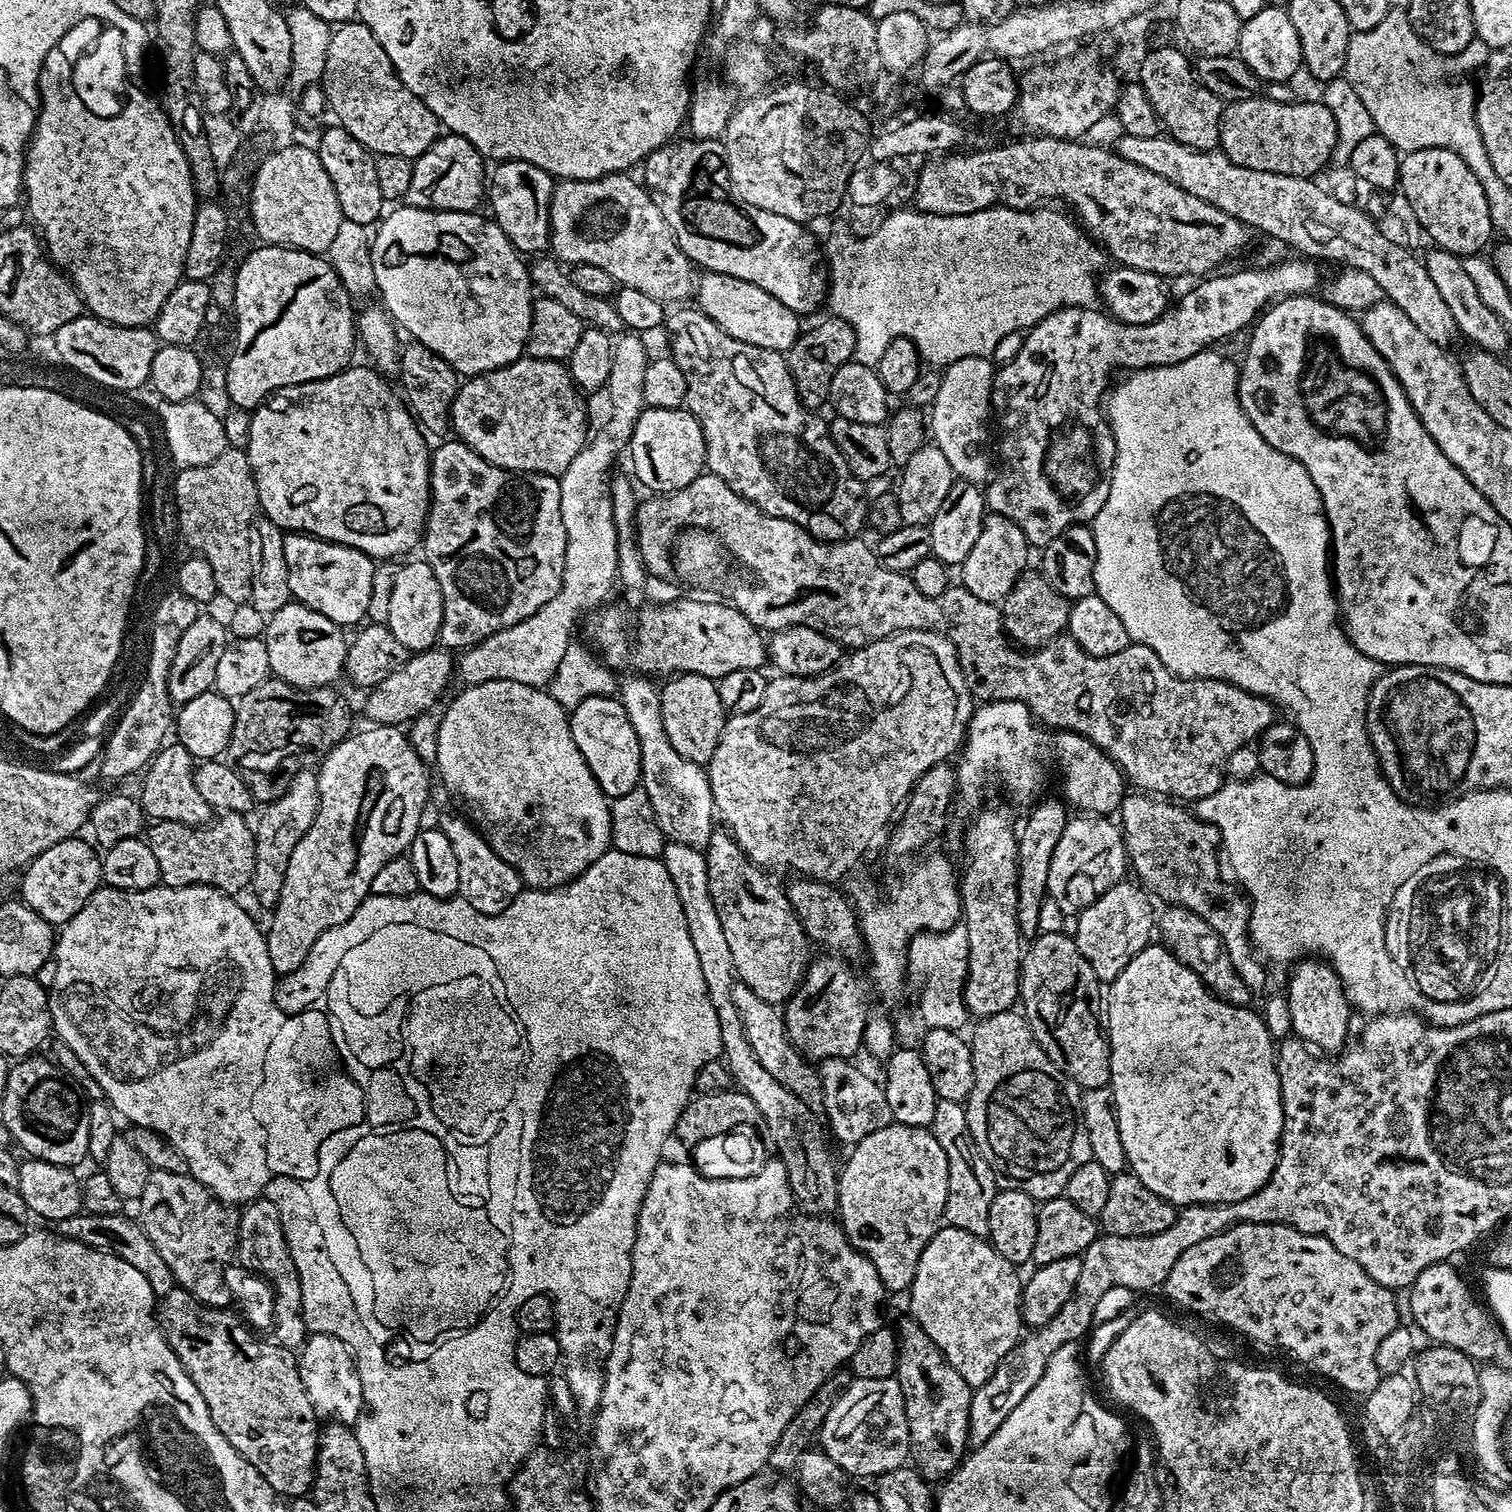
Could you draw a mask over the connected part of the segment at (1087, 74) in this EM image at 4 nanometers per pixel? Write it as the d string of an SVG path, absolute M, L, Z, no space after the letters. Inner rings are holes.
M1080 52L1077 56L1064 56L1061 60L1056 60L1053 64L1036 64L1032 69L1029 70L1025 76L1021 75L1019 77L1018 83L1020 86L1020 93L1016 96L1016 107L1012 109L1010 116L1011 119L1016 119L1016 124L1021 128L1021 133L1024 134L1035 134L1038 136L1053 136L1054 138L1058 138L1059 140L1080 140L1081 138L1087 137L1084 136L1088 131L1091 130L1092 127L1095 126L1096 123L1099 122L1100 119L1103 118L1104 115L1111 113L1113 109L1116 107L1116 100L1120 96L1120 90L1122 87L1121 81L1116 81L1118 79L1117 73L1113 71L1111 68L1103 68L1100 65L1100 60L1096 56L1091 56L1088 52Z

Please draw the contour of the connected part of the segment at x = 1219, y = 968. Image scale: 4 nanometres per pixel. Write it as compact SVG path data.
M1169 905L1164 910L1156 918L1156 930L1159 937L1160 934L1162 936L1160 940L1164 947L1168 948L1186 967L1194 970L1219 1000L1230 1005L1249 1007L1252 1001L1251 993L1240 976L1235 974L1222 942L1212 926L1184 906Z

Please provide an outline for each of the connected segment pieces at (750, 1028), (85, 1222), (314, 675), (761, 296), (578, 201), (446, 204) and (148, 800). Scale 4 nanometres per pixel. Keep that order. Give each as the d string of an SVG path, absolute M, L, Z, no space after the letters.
M736 983L732 991L734 1006L738 1008L738 1018L742 1018L746 1032L746 1042L750 1042L754 1050L754 1058L762 1062L762 1066L768 1073L782 1082L786 1090L798 1094L810 1110L820 1114L824 1111L824 1099L822 1098L822 1086L820 1085L819 1071L792 1045L792 1039L788 1037L788 1031L784 1025L784 1017L781 1009L775 1004L768 1004L754 990L750 990L744 984Z
M82 1210L77 1216L59 1221L58 1232L67 1240L77 1240L91 1248L101 1248L103 1252L112 1252L118 1258L130 1262L130 1266L134 1266L138 1270L142 1270L142 1274L146 1274L156 1297L163 1298L166 1294L170 1294L170 1290L174 1286L170 1266L166 1266L166 1262L162 1262L162 1254L158 1254L158 1250L154 1250L150 1238L133 1217L131 1220L130 1217L123 1216L123 1214L111 1216Z
M290 602L282 606L274 615L267 617L262 639L266 646L266 654L270 654L270 670L277 680L284 680L295 688L327 688L335 685L336 679L344 676L344 663L348 653L349 641L344 640L345 629L341 625L330 622L326 614L318 614L305 604Z
M704 272L702 278L704 281L698 284L698 307L722 330L726 330L730 338L782 353L787 353L794 346L802 331L801 317L790 310L790 306L782 306L774 294L766 294L766 290L758 286L742 282L742 278L730 278L726 274Z
M615 172L597 180L560 180L553 187L548 203L548 221L552 231L551 255L568 266L598 266L601 270L606 270L606 274L610 274L617 285L642 290L642 294L650 294L650 298L658 298L662 302L687 301L684 299L694 292L694 265L678 246L666 218L662 218L662 210L658 210L658 206L654 206L654 202L648 197L648 189L643 183L636 181L635 184L630 177L623 172Z
M441 134L421 156L412 161L413 176L404 200L410 208L430 208L433 212L476 212L486 196L485 157L466 138Z
M178 742L165 743L143 773L144 785L138 791L140 805L144 807L145 817L149 821L182 822L186 826L198 828L213 819L214 810L194 784L193 771L191 754Z

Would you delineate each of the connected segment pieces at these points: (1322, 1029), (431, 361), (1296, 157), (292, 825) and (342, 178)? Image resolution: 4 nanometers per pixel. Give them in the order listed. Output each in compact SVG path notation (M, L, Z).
M1305 958L1292 970L1292 981L1286 989L1292 1032L1305 1044L1315 1046L1321 1053L1339 1053L1349 1043L1348 1019L1354 1016L1354 1009L1348 1002L1338 974L1331 964L1320 958Z
M408 342L400 350L400 384L404 387L403 399L408 405L408 411L416 418L417 424L425 433L443 437L449 431L452 423L452 407L458 394L462 380L449 364L434 350L415 342Z
M1253 98L1250 100L1234 100L1224 104L1224 113L1220 116L1220 143L1219 147L1228 155L1230 162L1246 166L1250 170L1262 170L1270 174L1286 174L1287 176L1306 176L1309 178L1315 177L1315 172L1323 173L1329 167L1332 155L1334 154L1335 144L1338 142L1338 129L1335 125L1334 115L1324 103L1315 100L1308 100L1305 104L1301 102L1293 102L1287 104L1286 102L1274 102L1273 100L1266 100L1263 98Z
M301 770L293 774L287 781L288 789L265 810L260 821L255 821L256 853L254 854L254 874L250 892L265 910L276 907L282 894L282 882L286 882L286 866L290 866L290 854L294 854L294 846L302 842L306 830L314 826L314 818L320 805L320 787L318 775L312 770Z
M339 126L320 132L318 151L322 166L326 166L326 174L330 174L330 182L334 182L334 194L338 194L338 206L342 206L344 219L365 226L375 225L386 208L386 201L382 198L382 190L378 190L378 178L374 171L376 156Z

